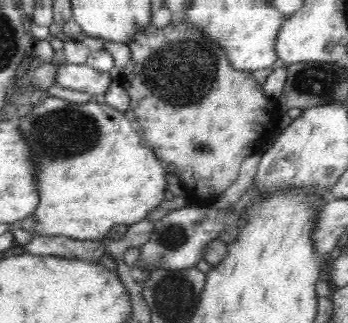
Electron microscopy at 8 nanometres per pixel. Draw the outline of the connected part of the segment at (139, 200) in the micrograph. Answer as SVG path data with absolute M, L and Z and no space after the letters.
M49 96L43 104L39 104L33 108L33 112L29 112L29 116L16 121L19 127L20 135L31 150L31 160L36 166L36 189L39 195L39 204L36 211L32 215L26 216L20 220L18 228L27 230L29 234L41 236L68 236L76 240L93 240L95 242L105 242L105 235L116 224L130 225L146 218L149 210L154 210L163 202L163 199L169 197L167 188L165 188L165 170L163 170L163 161L161 157L154 152L149 143L142 136L135 132L132 126L127 124L125 114L121 114L119 110L115 110L107 103L98 104L97 102L87 102L87 104L74 104L61 98Z

